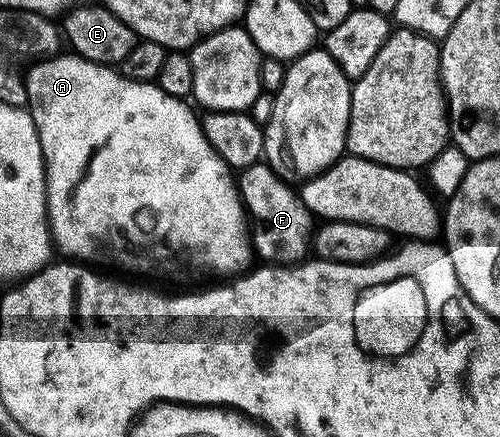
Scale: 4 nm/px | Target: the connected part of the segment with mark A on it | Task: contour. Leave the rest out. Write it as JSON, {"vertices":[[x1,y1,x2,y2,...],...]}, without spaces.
{"vertices":[[76,54,45,58,34,64,37,65,23,76,29,99,27,111,37,128,41,157,45,160,45,202,49,205,51,240,69,255,66,257,94,265,114,264,125,272,138,272,141,276,185,276,188,272,193,276,201,276,204,272,218,272,223,278,227,272,237,274,250,267,249,259,254,259,255,253,247,233,247,214,235,185,234,173,207,142,198,117,193,117,184,99,168,96,156,83,140,84,128,80,116,67,96,64]]}

